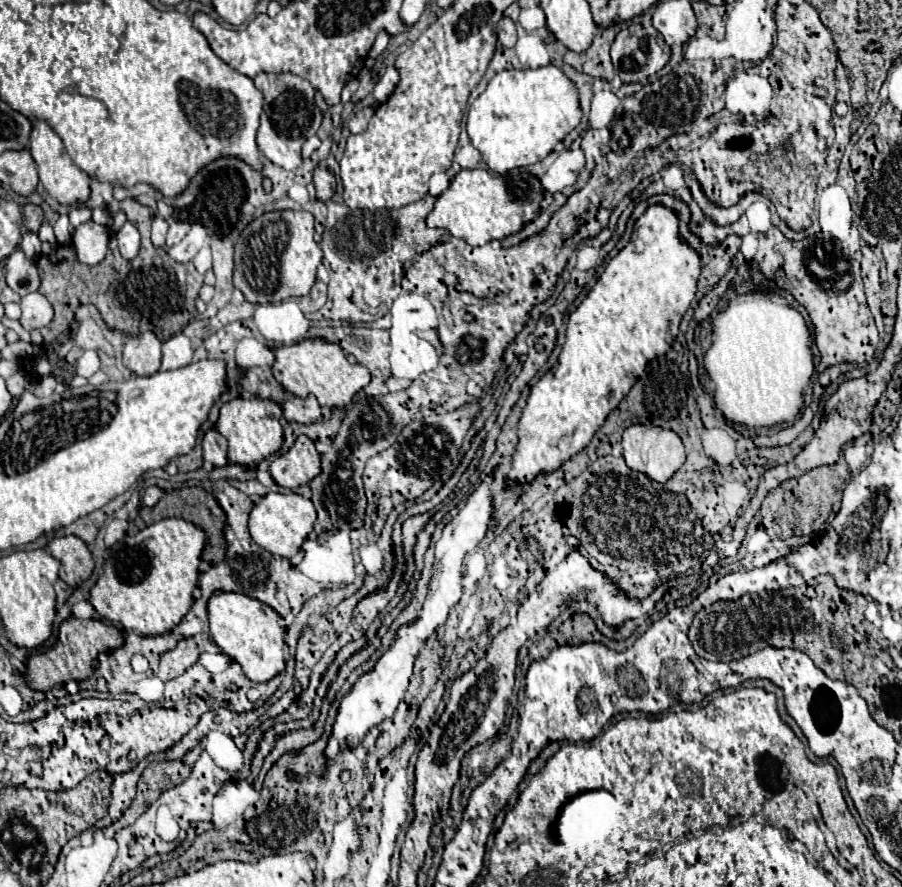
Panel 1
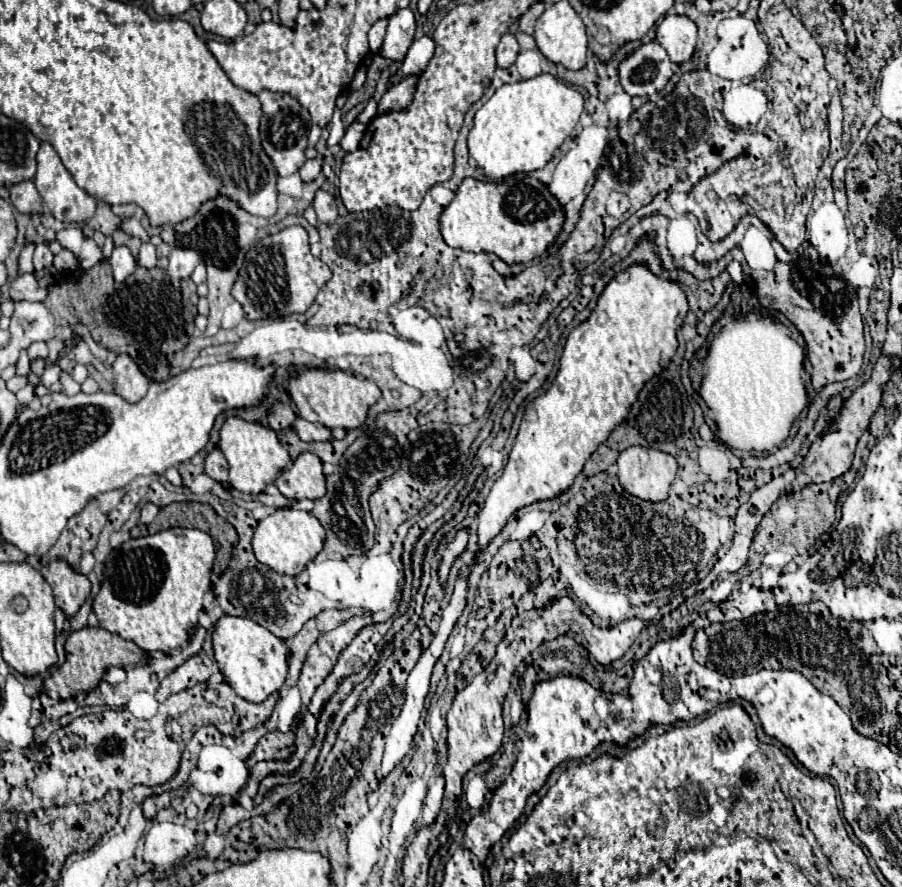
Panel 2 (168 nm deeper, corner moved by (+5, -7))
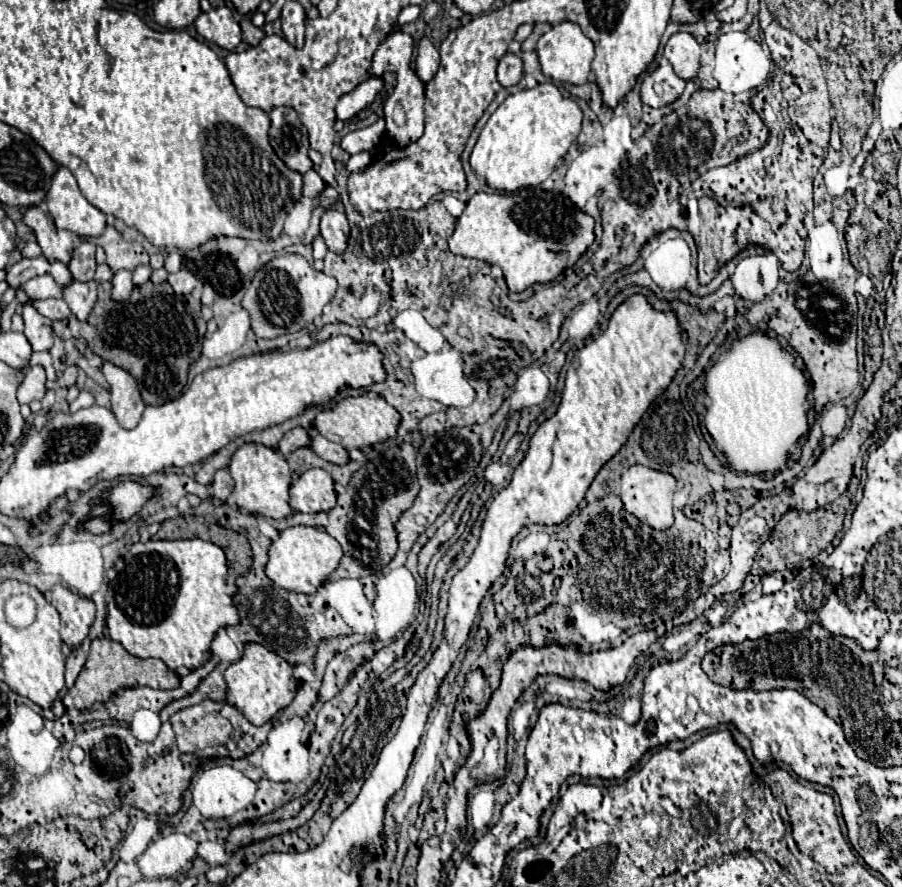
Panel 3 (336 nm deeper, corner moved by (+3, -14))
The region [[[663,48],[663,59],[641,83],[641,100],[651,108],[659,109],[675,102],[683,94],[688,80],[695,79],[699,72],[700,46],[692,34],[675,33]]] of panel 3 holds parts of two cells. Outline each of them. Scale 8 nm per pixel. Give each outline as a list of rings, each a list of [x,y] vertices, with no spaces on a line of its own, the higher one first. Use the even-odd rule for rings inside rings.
[[[675,33],[663,48],[663,57],[683,80],[695,79],[699,72],[700,46],[692,34]]]
[[[662,59],[659,66],[649,73],[641,83],[641,100],[651,108],[659,109],[675,102],[685,90],[686,80],[675,74],[671,63]]]

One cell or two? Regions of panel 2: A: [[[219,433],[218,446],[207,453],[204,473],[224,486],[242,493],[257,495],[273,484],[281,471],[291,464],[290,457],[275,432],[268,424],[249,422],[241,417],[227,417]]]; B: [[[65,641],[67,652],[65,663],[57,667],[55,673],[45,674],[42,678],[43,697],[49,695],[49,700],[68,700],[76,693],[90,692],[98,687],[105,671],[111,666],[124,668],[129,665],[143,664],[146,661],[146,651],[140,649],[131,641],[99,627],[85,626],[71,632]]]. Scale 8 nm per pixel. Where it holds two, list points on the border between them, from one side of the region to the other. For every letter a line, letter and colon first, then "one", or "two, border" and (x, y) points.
A: two, border (218, 446), (228, 467), (227, 485)
B: one

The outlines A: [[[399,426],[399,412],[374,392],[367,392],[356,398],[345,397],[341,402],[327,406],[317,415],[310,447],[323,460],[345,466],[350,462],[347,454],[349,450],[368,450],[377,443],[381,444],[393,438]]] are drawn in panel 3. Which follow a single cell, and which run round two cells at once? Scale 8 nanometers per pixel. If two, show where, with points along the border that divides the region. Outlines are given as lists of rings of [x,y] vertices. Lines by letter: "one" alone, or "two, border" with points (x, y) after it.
A: two, border (315, 433), (317, 432), (327, 439), (340, 444), (347, 451)

